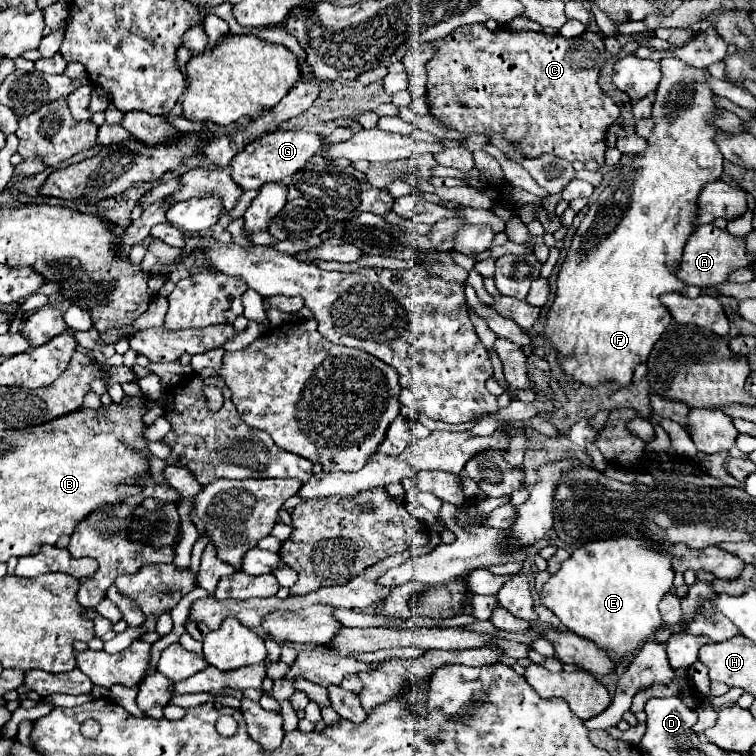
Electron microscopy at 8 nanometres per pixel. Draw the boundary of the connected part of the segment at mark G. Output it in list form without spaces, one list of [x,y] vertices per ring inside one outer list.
[[[277,130],[275,134],[269,134],[267,138],[261,138],[259,142],[247,146],[243,154],[235,154],[235,158],[231,160],[231,170],[233,170],[231,178],[243,190],[259,188],[267,182],[281,182],[293,176],[295,172],[303,170],[309,164],[311,156],[321,152],[321,146],[323,146],[323,136],[319,134],[305,130]]]

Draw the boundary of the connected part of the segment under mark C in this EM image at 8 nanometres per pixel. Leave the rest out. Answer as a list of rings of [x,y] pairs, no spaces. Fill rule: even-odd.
[[[471,24],[471,26],[463,26],[457,28],[453,32],[449,32],[445,38],[431,42],[435,48],[433,58],[425,64],[427,68],[427,104],[431,114],[447,128],[453,128],[457,132],[461,132],[463,136],[471,136],[471,134],[501,134],[507,142],[515,144],[521,154],[525,158],[539,158],[541,154],[553,154],[557,158],[563,160],[579,160],[579,162],[587,162],[587,160],[595,160],[597,164],[603,164],[603,154],[605,154],[605,132],[607,128],[615,122],[615,118],[619,116],[619,108],[617,104],[599,88],[597,84],[597,76],[599,76],[599,68],[607,62],[607,50],[603,44],[603,38],[599,34],[593,32],[585,32],[577,38],[563,38],[561,34],[543,34],[543,32],[531,32],[531,30],[509,30],[509,28],[497,28],[497,30],[489,30],[485,28],[485,24]]]

